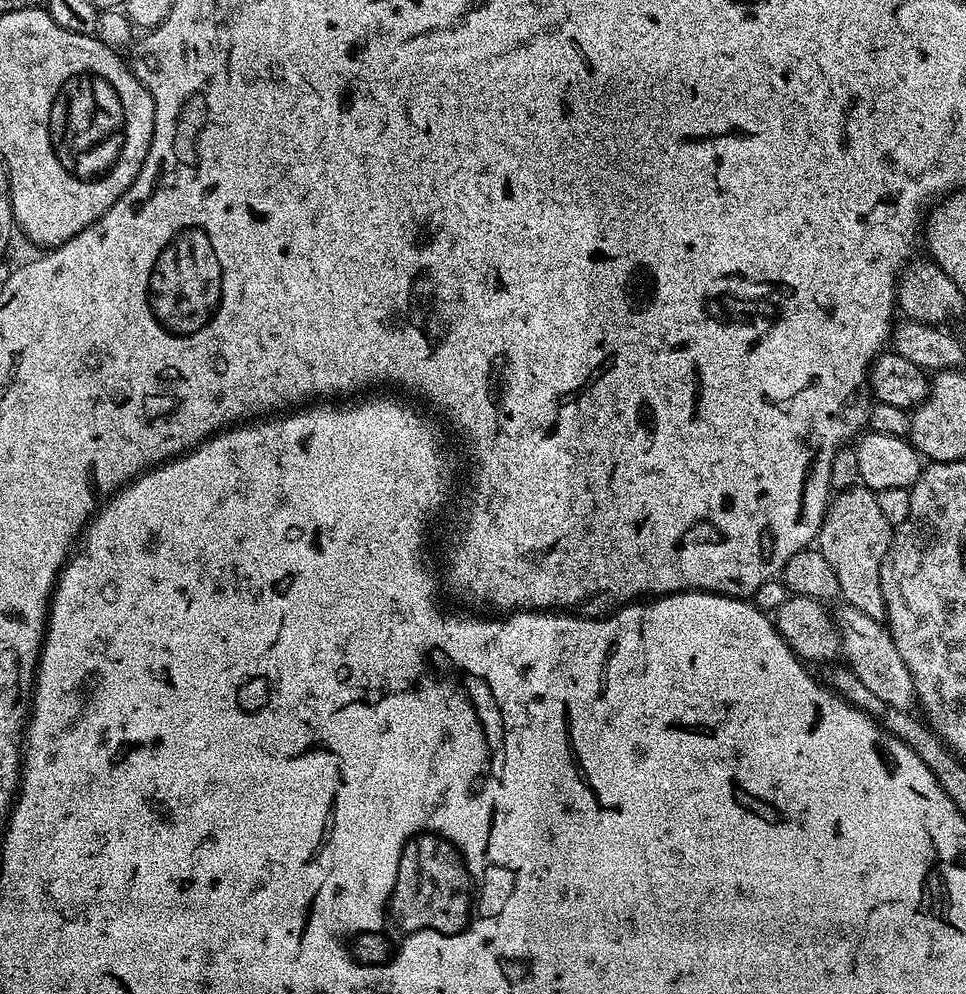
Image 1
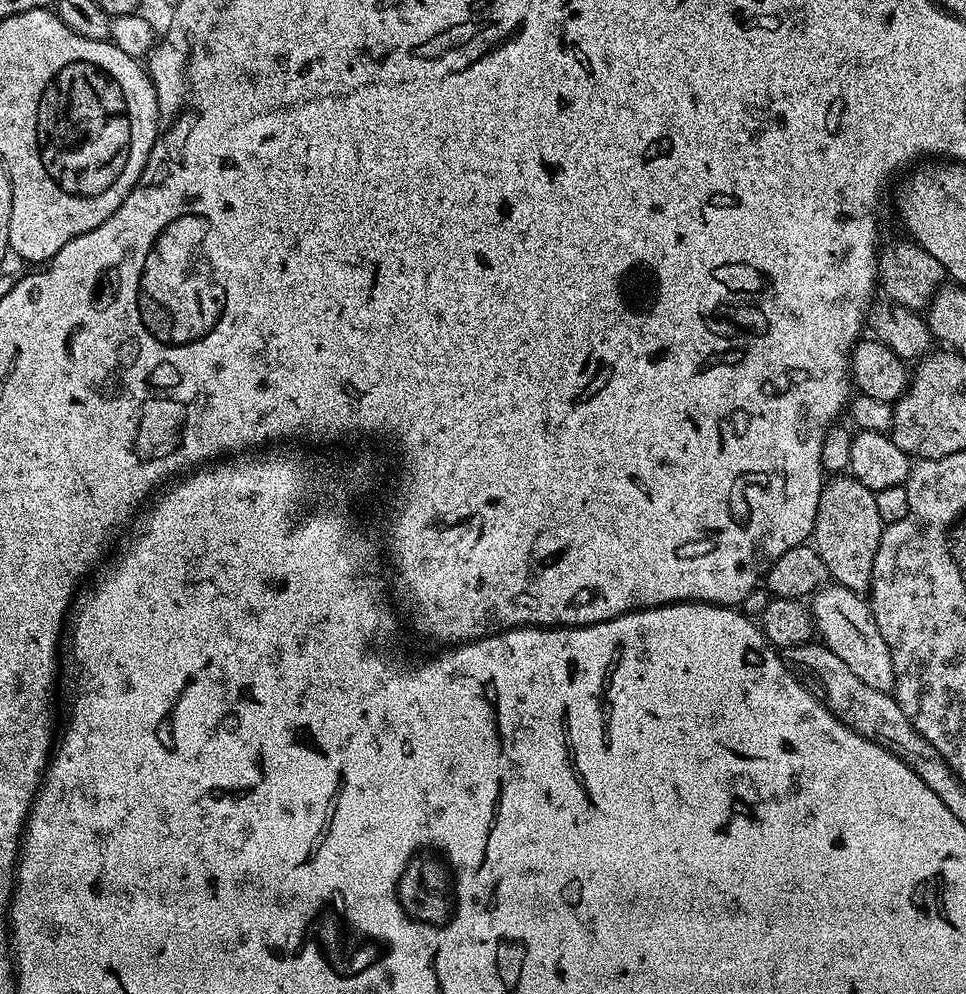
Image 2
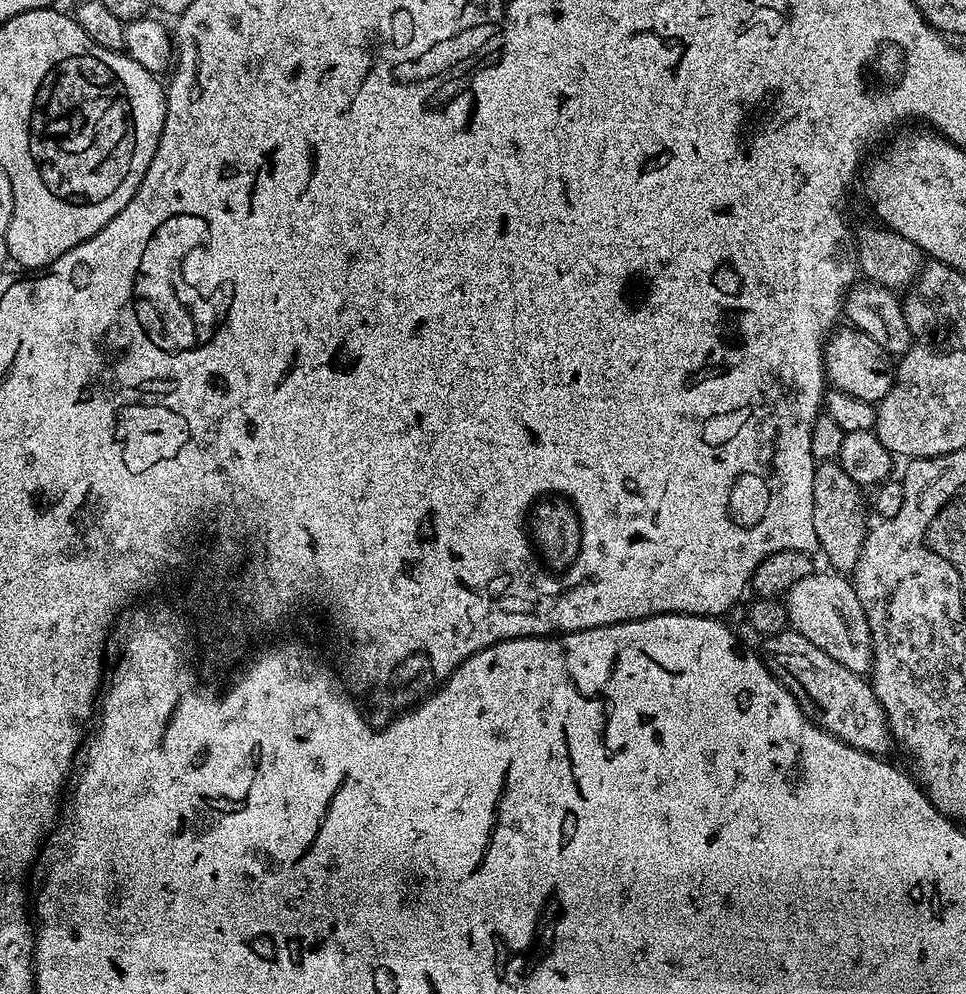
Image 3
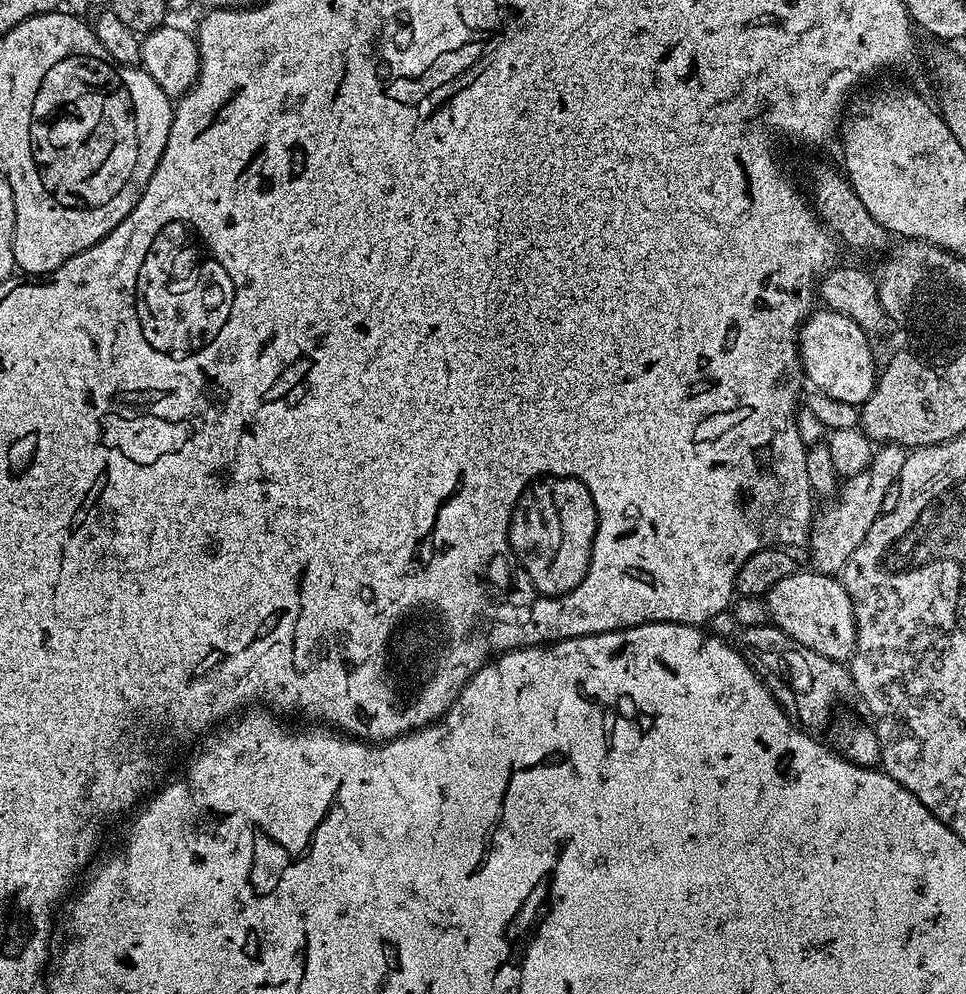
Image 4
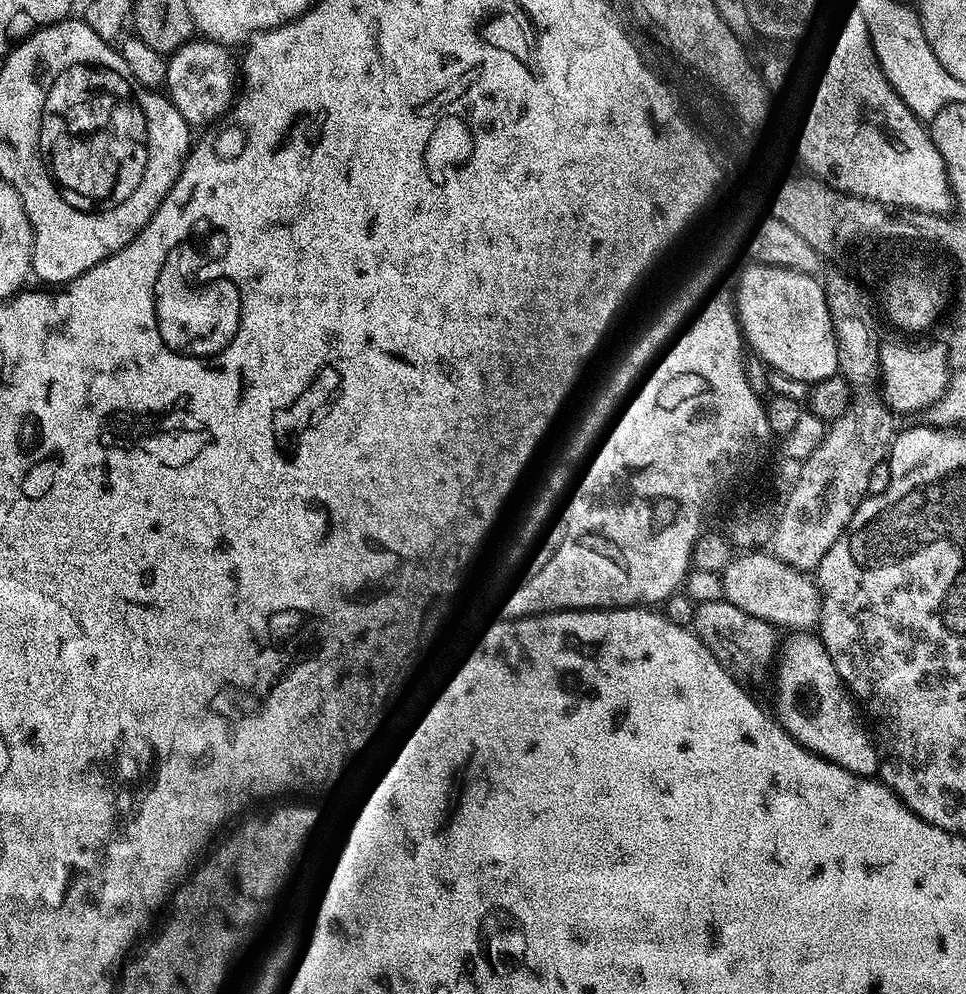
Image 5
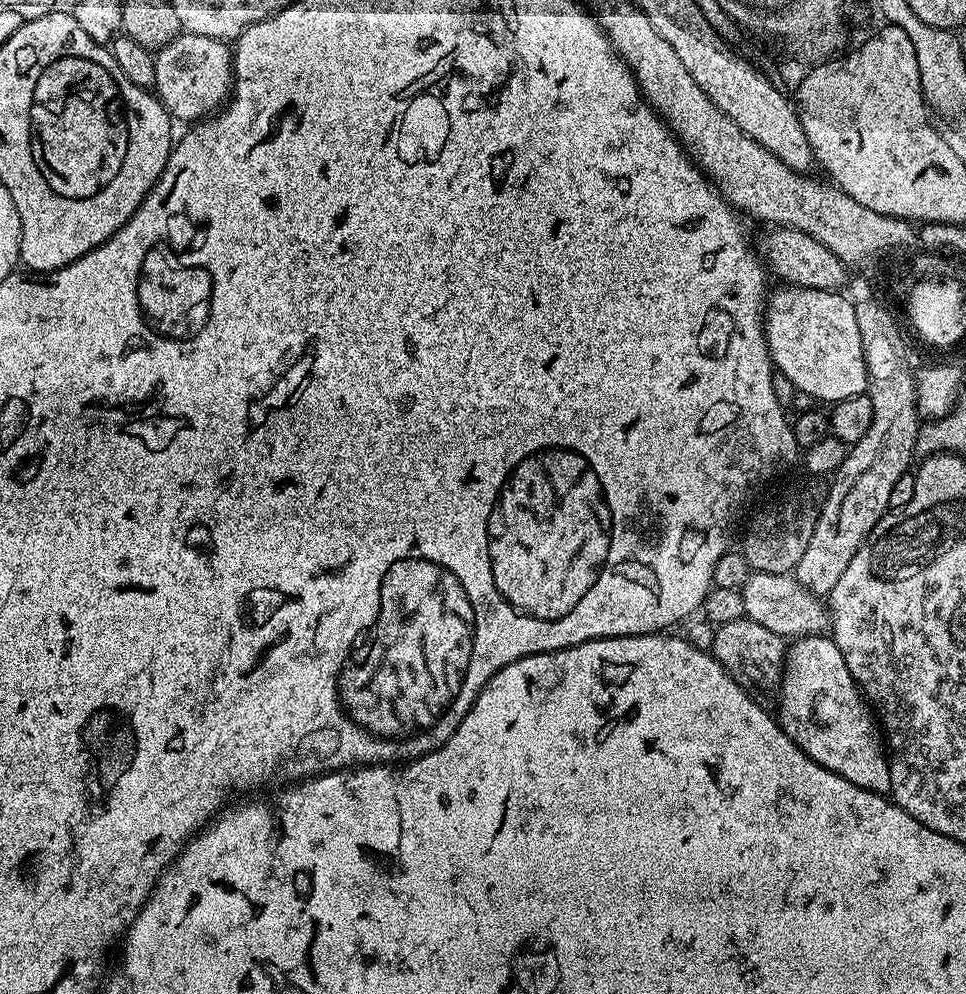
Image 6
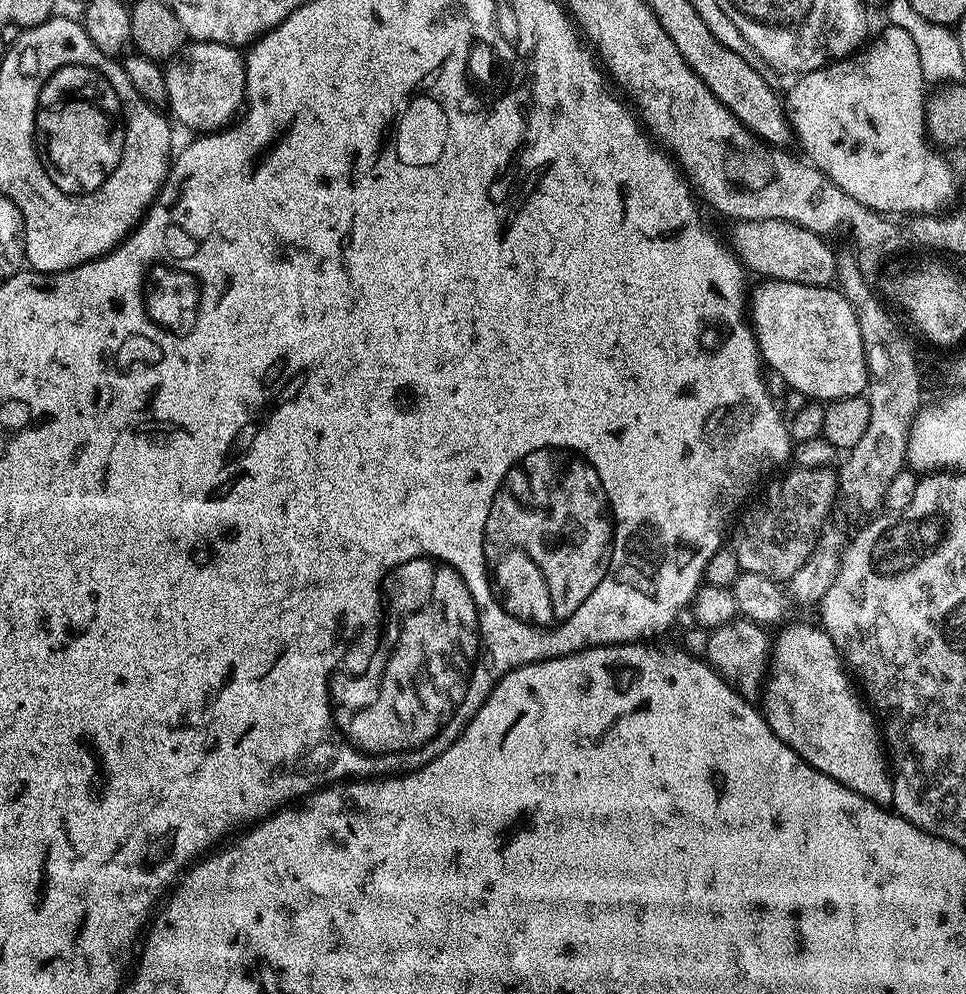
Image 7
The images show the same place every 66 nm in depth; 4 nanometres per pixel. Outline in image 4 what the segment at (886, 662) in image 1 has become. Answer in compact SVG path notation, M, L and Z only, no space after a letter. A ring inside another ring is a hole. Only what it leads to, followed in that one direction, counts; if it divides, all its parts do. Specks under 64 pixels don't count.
M819 570L809 571L794 571L769 589L766 593L767 615L771 623L781 632L785 632L799 647L811 648L813 652L828 660L851 661L852 651L856 649L856 619L852 600L848 597L843 583L835 575L825 575Z

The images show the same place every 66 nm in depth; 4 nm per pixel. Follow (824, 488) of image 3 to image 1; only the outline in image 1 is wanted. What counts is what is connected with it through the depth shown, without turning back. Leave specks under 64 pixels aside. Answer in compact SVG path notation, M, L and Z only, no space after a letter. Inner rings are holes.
M868 486L846 488L828 501L828 509L820 527L818 549L837 574L839 595L843 603L862 610L870 618L883 621L886 602L882 598L880 563L892 541L894 526L886 522L878 507L876 493Z

